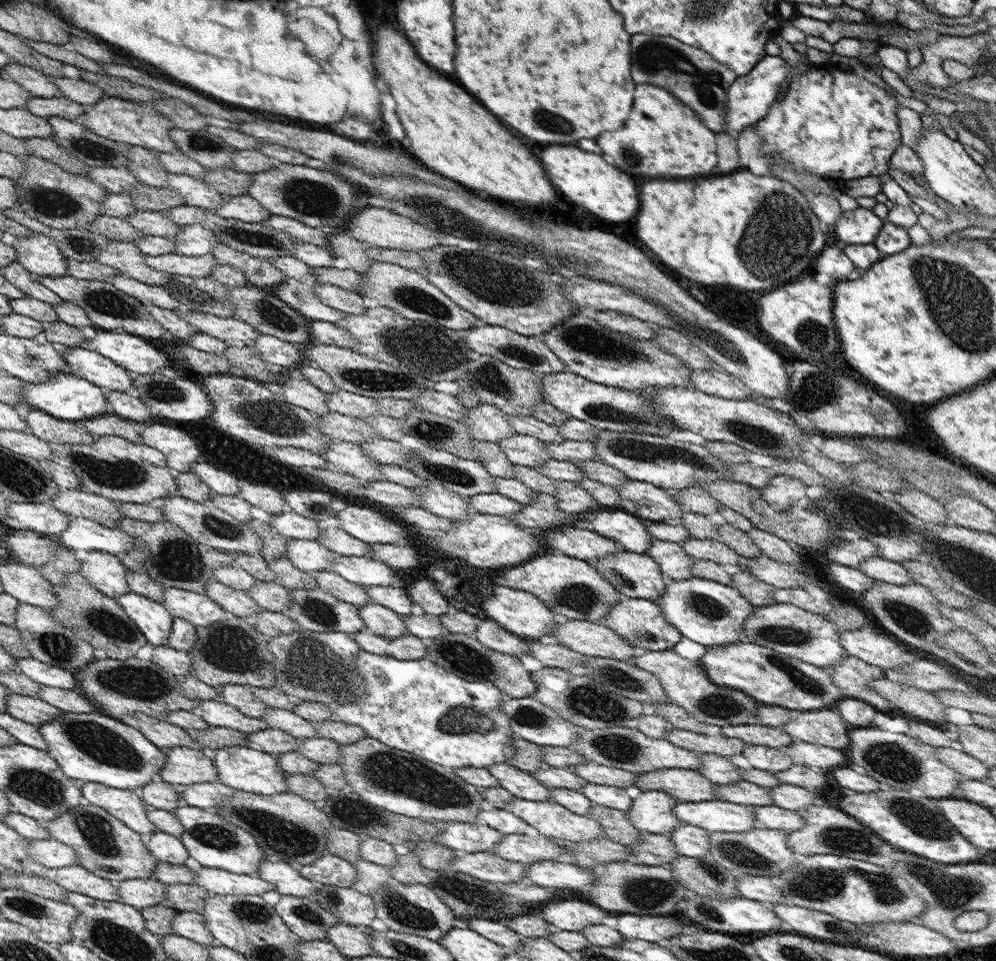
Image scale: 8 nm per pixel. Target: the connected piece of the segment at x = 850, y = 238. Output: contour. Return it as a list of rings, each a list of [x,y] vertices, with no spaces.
[[[857,207],[841,211],[831,230],[845,245],[866,245],[873,242],[883,223],[872,210]]]

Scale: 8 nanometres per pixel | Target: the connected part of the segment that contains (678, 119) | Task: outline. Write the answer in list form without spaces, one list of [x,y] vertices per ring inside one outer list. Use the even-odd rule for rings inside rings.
[[[651,84],[635,86],[631,112],[623,128],[603,132],[595,138],[595,142],[603,154],[613,158],[613,164],[627,174],[687,178],[707,174],[707,170],[715,166],[715,134],[699,122],[691,108],[683,106],[663,88]]]

